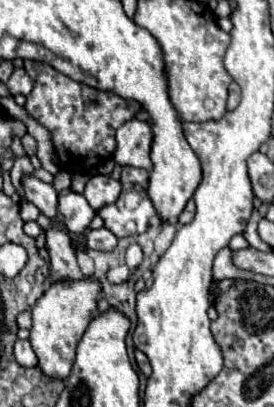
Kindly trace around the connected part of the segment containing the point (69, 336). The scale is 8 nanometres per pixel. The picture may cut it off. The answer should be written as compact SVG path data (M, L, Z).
M85 277L79 281L61 279L53 283L43 297L33 307L33 327L31 345L39 359L39 367L51 379L65 379L75 361L75 347L97 313L97 297L101 295L101 283L95 277Z

